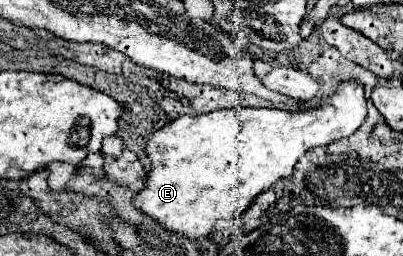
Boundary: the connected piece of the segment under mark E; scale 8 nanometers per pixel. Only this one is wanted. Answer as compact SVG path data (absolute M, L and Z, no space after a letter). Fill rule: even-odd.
M355 78L339 82L335 94L321 98L309 110L279 110L279 108L223 108L199 116L181 116L157 130L147 142L147 156L151 160L149 182L137 192L135 206L149 214L163 228L187 238L209 236L217 220L233 220L243 214L251 202L277 180L289 178L297 160L311 148L327 146L335 140L351 136L367 116L363 84Z

